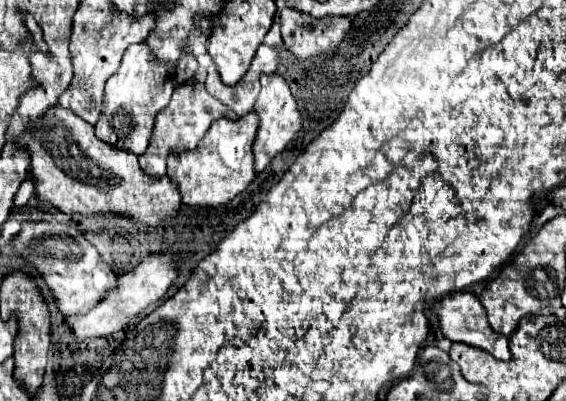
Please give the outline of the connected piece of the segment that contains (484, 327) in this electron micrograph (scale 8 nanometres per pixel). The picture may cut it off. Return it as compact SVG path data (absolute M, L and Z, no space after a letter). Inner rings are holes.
M452 293L452 295L444 297L438 305L434 305L432 311L438 317L442 333L450 341L460 341L460 343L466 343L466 345L472 345L472 347L486 351L500 361L510 361L508 337L502 337L496 331L492 331L492 327L488 325L488 319L486 319L486 311L484 311L484 307L482 307L482 303L478 301L476 295L472 295L472 293Z

